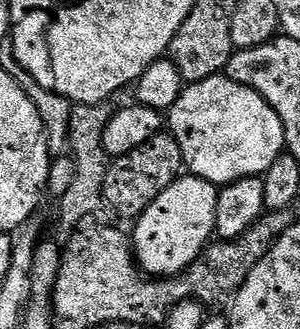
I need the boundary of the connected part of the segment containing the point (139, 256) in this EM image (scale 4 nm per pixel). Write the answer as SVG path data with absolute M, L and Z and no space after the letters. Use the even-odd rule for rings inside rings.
M183 174L175 184L168 186L168 190L164 190L164 194L160 194L160 198L156 198L156 202L152 202L152 206L148 206L148 210L144 210L144 214L133 225L132 243L138 266L145 275L151 278L181 276L198 261L198 255L208 247L215 235L218 194L219 189L212 182L199 176Z

